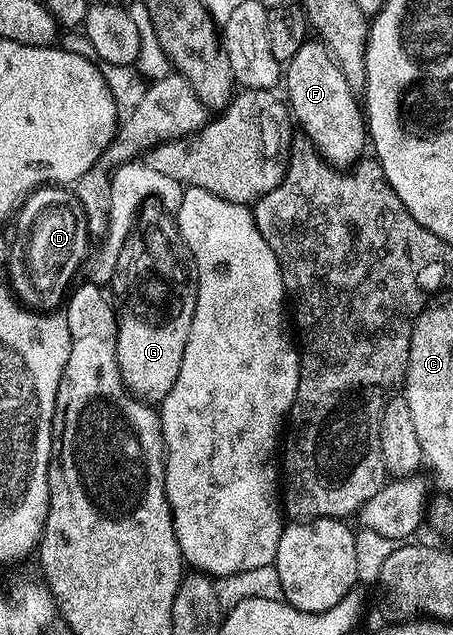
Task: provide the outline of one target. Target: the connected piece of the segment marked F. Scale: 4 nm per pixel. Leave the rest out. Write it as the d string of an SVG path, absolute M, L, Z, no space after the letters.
M307 40L292 61L285 63L284 86L285 82L288 109L304 137L331 166L353 167L363 157L362 149L367 149L368 127L359 101L354 100L356 92L344 80L323 42Z

